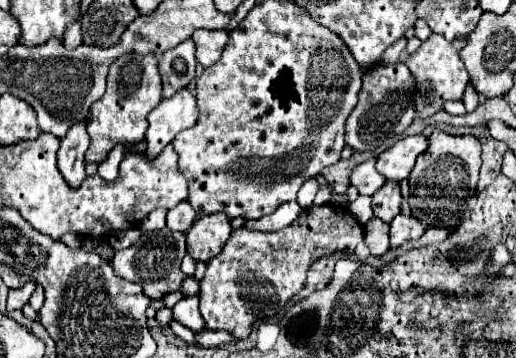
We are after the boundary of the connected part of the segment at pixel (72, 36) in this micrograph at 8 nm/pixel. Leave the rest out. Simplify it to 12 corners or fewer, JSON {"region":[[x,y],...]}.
{"region":[[81,22],[69,24],[63,35],[67,50],[82,43]]}

